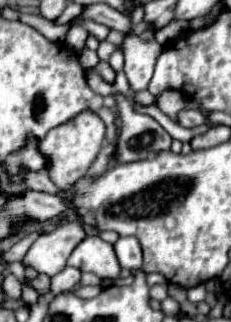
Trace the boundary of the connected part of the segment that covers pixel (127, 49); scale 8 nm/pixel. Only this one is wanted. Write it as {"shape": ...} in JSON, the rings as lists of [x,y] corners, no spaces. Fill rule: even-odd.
{"shape":[[[126,35],[122,43],[124,51],[124,71],[128,75],[132,91],[142,91],[148,87],[152,75],[154,75],[154,65],[158,59],[158,53],[162,53],[162,45],[156,41],[144,41],[142,37],[132,37]]]}

